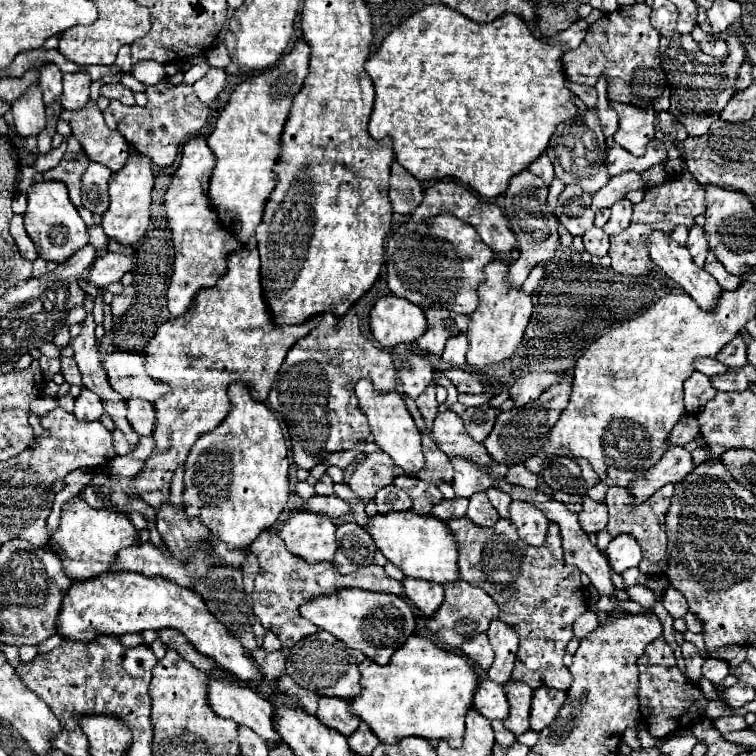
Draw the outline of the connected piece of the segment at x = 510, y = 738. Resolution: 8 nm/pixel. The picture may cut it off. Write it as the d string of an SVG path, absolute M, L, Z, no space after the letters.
M492 721L492 729L494 729L494 735L496 735L496 743L500 747L510 747L512 743L516 743L516 737L504 727L502 721Z

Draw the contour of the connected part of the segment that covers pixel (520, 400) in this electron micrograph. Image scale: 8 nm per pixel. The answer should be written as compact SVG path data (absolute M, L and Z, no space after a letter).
M526 373L516 379L510 387L510 399L514 407L524 407L526 403L534 401L546 387L556 381L556 373Z

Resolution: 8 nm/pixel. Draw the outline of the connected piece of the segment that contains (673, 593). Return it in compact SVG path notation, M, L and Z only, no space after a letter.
M668 587L662 595L662 605L666 607L666 611L676 619L676 617L684 617L688 613L688 605L686 599L680 595L680 591L676 591L674 587Z

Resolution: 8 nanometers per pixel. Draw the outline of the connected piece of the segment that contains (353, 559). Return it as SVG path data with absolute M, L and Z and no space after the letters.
M340 523L336 529L336 543L338 549L332 563L340 573L354 573L360 567L374 563L376 545L364 527L356 523Z

